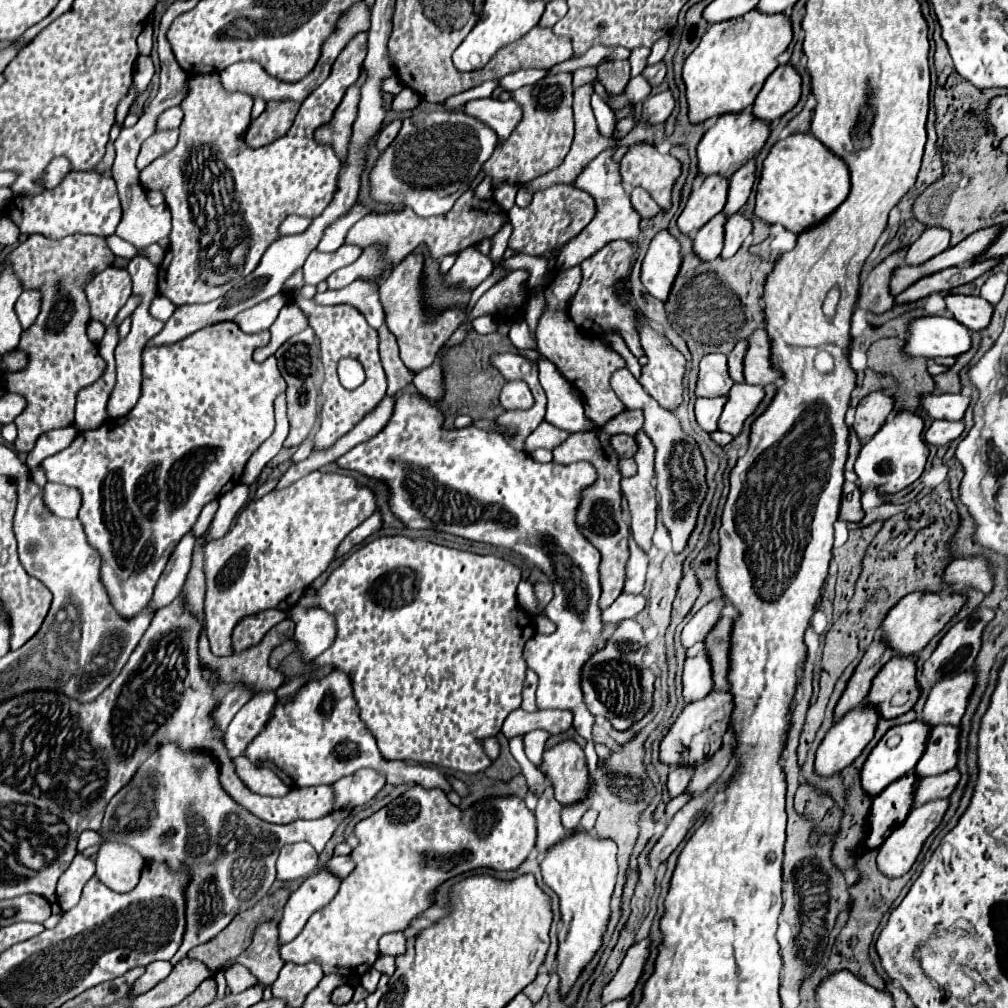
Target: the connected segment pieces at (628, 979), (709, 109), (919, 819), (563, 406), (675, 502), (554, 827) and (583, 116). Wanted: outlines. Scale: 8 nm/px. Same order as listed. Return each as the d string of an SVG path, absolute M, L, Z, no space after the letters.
M642 940L634 946L630 946L630 950L626 952L624 960L620 962L614 978L602 990L602 998L600 998L602 1006L610 1004L612 1000L622 1000L622 998L630 996L630 992L634 990L634 986L642 974L646 956L648 956L648 940Z
M750 10L746 16L740 16L736 20L726 20L708 26L706 34L702 36L698 48L686 58L682 78L686 84L686 100L688 100L688 118L692 124L702 124L714 116L722 114L738 114L744 108L754 104L754 98L758 96L764 80L778 68L776 58L788 48L792 40L792 28L790 20L784 14L762 14L756 10Z
M944 798L944 800L934 800L934 802L930 802L930 804L924 804L922 808L914 808L914 810L908 814L908 818L904 820L904 824L900 824L900 826L884 840L884 844L878 848L878 858L876 858L878 870L880 870L884 876L888 876L888 878L900 878L900 876L904 876L904 874L912 868L912 864L916 862L916 856L920 854L924 840L926 840L926 838L932 834L932 830L940 824L940 820L942 820L946 808L948 808L948 800L946 800L946 798Z
M540 354L538 368L540 368L540 384L548 396L546 422L566 432L594 430L596 426L592 424L592 420L584 416L584 404L570 392L568 380L564 380L564 376L556 370L556 366Z
M620 368L612 374L612 390L616 396L624 402L626 410L642 410L644 412L644 432L650 436L650 440L656 446L656 480L658 480L658 492L660 492L660 506L662 506L662 522L666 524L670 538L672 538L672 548L674 552L682 552L694 522L698 508L702 504L702 498L706 494L706 480L704 480L704 460L702 454L696 446L696 442L686 436L672 412L666 408L660 408L652 396L640 386L640 382L632 376L628 368Z
M546 778L546 786L544 786L544 792L536 808L536 828L538 828L536 848L538 852L546 852L552 844L564 838L566 830L560 822L560 810L562 810L562 804L554 798L552 782Z
M584 84L584 86L580 86L580 88L574 90L574 120L576 120L576 136L574 136L572 148L570 148L568 156L566 156L566 162L564 162L560 168L556 168L523 185L523 187L532 194L554 184L570 184L570 182L582 172L582 168L584 168L590 160L594 160L600 152L604 152L604 150L608 150L608 148L620 148L622 146L632 145L628 144L628 138L626 138L626 136L620 138L620 140L618 140L618 138L604 138L604 136L600 136L600 132L598 132L598 128L596 128L594 114L592 114L592 106L590 106L590 98L592 98L592 94L594 94L594 84Z

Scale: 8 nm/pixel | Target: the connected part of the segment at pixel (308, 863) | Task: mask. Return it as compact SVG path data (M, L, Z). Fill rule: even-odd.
M294 842L286 844L280 850L276 868L278 868L278 880L298 880L298 878L308 878L310 874L316 872L316 860L320 856L314 852L312 844L308 842Z

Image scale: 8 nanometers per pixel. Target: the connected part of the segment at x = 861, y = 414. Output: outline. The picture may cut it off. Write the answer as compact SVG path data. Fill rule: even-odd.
M872 392L866 398L862 398L862 402L856 408L856 416L852 424L862 444L870 440L884 426L892 408L894 408L894 398L884 396L882 392Z

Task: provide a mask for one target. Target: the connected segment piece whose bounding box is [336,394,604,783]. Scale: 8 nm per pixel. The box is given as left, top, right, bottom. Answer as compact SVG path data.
M402 394L398 400L396 400L396 406L394 406L394 414L392 418L388 420L388 424L374 436L370 438L368 442L362 442L358 446L354 446L348 454L340 456L336 462L342 466L342 468L348 468L348 470L358 470L366 476L372 476L372 478L382 478L386 480L386 484L390 486L390 508L392 512L408 526L408 528L414 528L414 530L422 530L422 528L434 528L438 532L448 532L448 534L454 534L454 536L462 536L462 538L468 538L468 540L476 540L476 542L486 542L486 544L492 544L492 546L500 546L500 548L510 548L518 554L522 554L528 562L532 562L536 568L540 568L548 580L552 582L554 586L554 598L550 600L550 604L546 606L546 616L552 618L552 622L556 624L556 632L550 634L550 636L534 636L531 640L528 640L524 647L524 660L526 660L526 666L530 670L534 670L538 674L538 690L536 690L536 706L538 708L562 708L562 710L572 710L574 712L574 728L580 736L584 736L587 740L586 748L584 748L584 754L586 757L587 767L590 774L590 780L593 783L594 774L597 768L598 756L594 748L594 741L592 738L592 727L594 724L594 716L586 710L584 702L582 702L582 690L580 690L580 668L582 664L596 652L604 646L604 638L600 636L602 632L602 622L600 622L600 608L598 608L598 598L600 598L600 582L598 582L598 564L600 564L600 552L578 532L578 526L574 522L574 514L576 514L576 506L578 506L578 500L580 500L580 490L588 484L592 484L596 480L596 472L594 472L594 466L588 464L588 462L574 462L574 464L568 464L568 466L560 466L560 464L554 464L554 462L548 462L548 464L540 464L540 462L534 462L528 452L518 452L514 450L502 434L498 432L486 432L486 430L480 430L480 428L474 428L474 426L468 426L466 430L444 430L440 428L442 426L442 412L430 404L426 404L424 400L420 400L418 396L410 396L410 394Z

